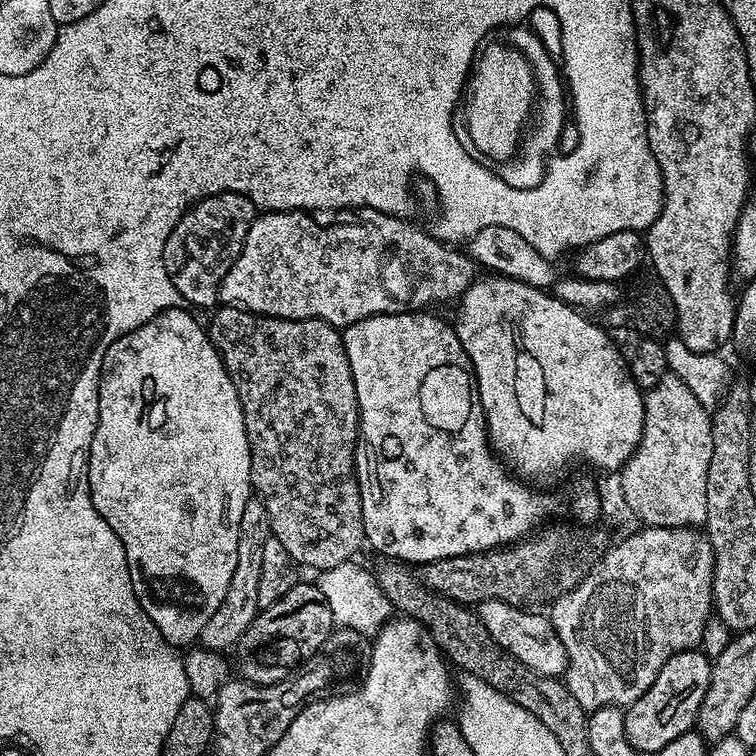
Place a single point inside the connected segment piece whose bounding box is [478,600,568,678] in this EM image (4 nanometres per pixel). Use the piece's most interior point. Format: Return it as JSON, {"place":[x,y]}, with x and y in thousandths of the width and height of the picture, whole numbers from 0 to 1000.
{"place":[701,841]}

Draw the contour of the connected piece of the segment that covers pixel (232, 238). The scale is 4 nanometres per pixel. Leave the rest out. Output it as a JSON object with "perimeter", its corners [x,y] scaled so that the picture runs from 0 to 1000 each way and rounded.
{"perimeter":[[[313,254],[272,259],[243,282],[243,287],[230,299],[225,315],[220,315],[217,351],[220,362],[225,362],[225,373],[230,373],[245,403],[274,410],[287,406],[294,373],[315,341],[325,320],[325,310],[331,310],[331,299],[339,292],[340,284],[336,267]]]}

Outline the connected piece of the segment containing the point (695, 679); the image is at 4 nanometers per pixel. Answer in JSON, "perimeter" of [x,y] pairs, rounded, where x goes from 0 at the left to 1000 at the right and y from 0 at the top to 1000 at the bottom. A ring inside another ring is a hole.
{"perimeter":[[[911,860],[892,865],[870,886],[870,897],[837,931],[829,933],[825,943],[828,976],[843,996],[866,997],[881,987],[881,981],[892,981],[892,976],[903,968],[917,967],[921,946],[929,934],[929,923],[934,923],[934,913],[939,907],[942,873],[931,869],[926,860]]]}

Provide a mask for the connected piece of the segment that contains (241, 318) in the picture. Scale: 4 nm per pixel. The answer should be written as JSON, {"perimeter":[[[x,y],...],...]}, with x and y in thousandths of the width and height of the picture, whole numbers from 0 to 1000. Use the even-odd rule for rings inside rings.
{"perimeter":[[[316,405],[287,406],[279,418],[272,438],[296,475],[317,528],[331,595],[333,644],[357,680],[360,708],[378,722],[378,730],[393,747],[427,754],[462,745],[484,716],[476,657],[479,635],[471,631],[476,538],[451,435],[430,423],[376,423],[372,418],[345,418]]]}

